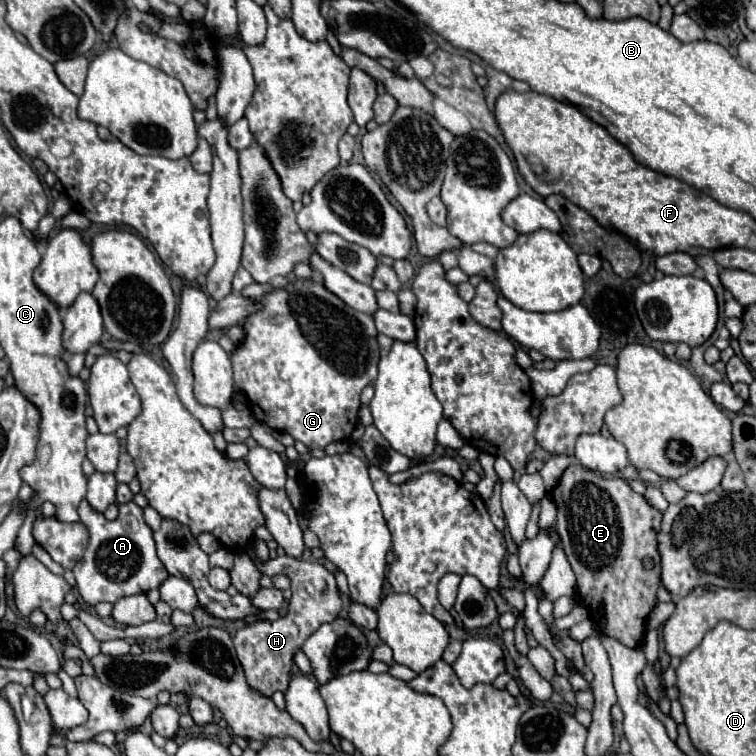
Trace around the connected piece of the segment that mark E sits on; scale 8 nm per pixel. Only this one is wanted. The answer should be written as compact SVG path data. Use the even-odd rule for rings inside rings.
M569 465L557 485L551 489L551 499L557 505L555 533L561 539L561 547L573 567L577 577L577 599L585 605L597 621L605 635L617 639L619 643L635 649L643 645L645 639L645 621L651 609L657 605L657 589L661 583L661 555L657 551L657 533L661 527L663 513L651 507L643 495L635 493L629 483L617 475L603 477L583 465ZM643 557L653 557L655 567L651 571L643 569Z

